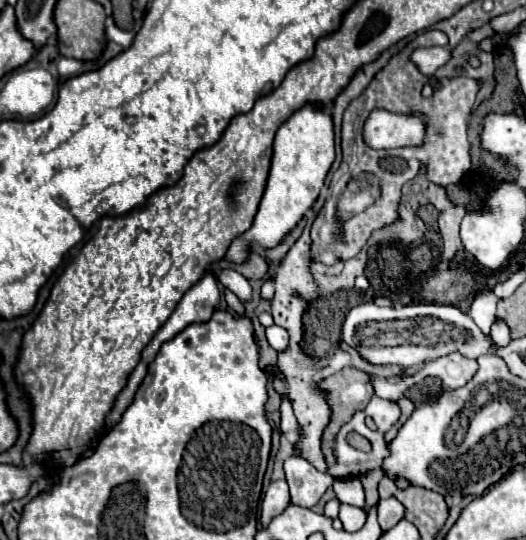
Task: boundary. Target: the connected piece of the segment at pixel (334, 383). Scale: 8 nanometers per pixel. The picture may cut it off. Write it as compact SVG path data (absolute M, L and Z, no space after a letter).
M348 366L332 374L320 384L322 390L328 390L328 402L332 402L332 422L328 424L328 430L324 432L324 446L322 446L328 462L336 462L332 446L334 446L338 430L358 410L362 410L374 396L374 386L370 378L372 378L370 374Z

